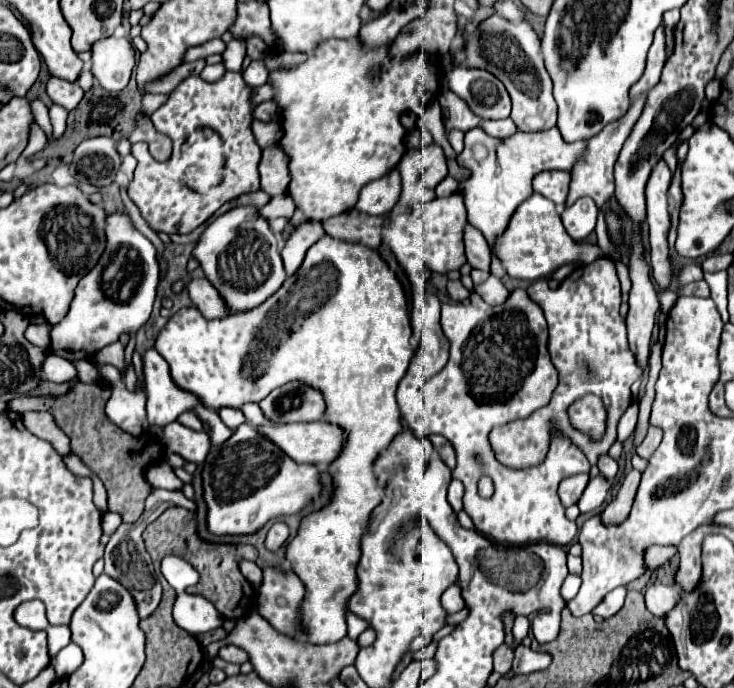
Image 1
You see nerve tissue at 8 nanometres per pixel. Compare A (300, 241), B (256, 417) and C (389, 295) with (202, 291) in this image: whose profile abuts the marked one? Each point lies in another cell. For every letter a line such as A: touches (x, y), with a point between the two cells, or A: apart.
A: apart
B: apart
C: touches (208, 318)

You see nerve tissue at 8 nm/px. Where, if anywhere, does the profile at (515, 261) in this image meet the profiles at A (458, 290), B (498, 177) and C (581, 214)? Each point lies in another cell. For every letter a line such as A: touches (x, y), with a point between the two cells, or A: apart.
A: apart
B: touches (510, 218)
C: touches (567, 231)

